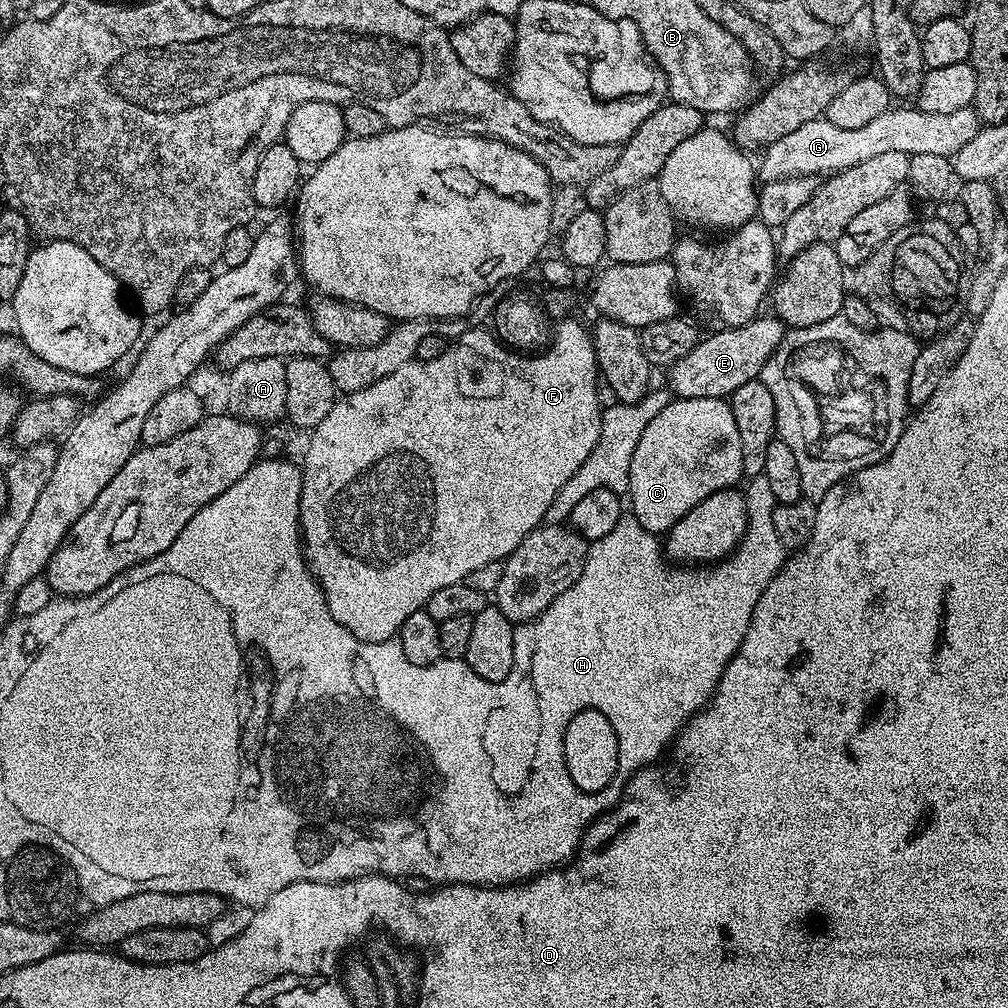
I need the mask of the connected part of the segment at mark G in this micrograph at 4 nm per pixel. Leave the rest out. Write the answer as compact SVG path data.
M889 106L886 114L873 118L859 130L842 130L834 126L834 122L821 118L806 122L806 126L798 126L794 134L786 134L786 138L778 138L778 142L763 149L761 156L764 157L758 160L758 176L764 182L781 180L787 176L819 177L820 172L841 172L850 166L858 166L858 162L866 162L887 152L901 152L909 157L934 154L951 158L958 150L962 150L962 146L966 146L966 142L970 142L970 138L974 138L974 134L980 132L981 127L976 110L971 106L953 110L950 114L924 112L919 106Z

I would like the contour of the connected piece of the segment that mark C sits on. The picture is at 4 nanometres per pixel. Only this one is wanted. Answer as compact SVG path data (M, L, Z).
M673 398L661 412L652 419L650 426L646 426L646 430L642 430L642 439L638 441L638 447L634 449L634 459L630 461L630 482L626 493L626 500L632 503L630 515L643 526L647 532L655 532L657 534L666 534L681 520L686 514L690 514L690 510L694 510L694 506L698 506L698 502L702 502L706 498L710 498L710 494L715 492L723 492L731 489L739 480L742 480L744 471L742 470L742 442L738 439L738 426L734 422L734 414L732 413L731 403L727 399L719 400L718 398L686 398L685 400Z

